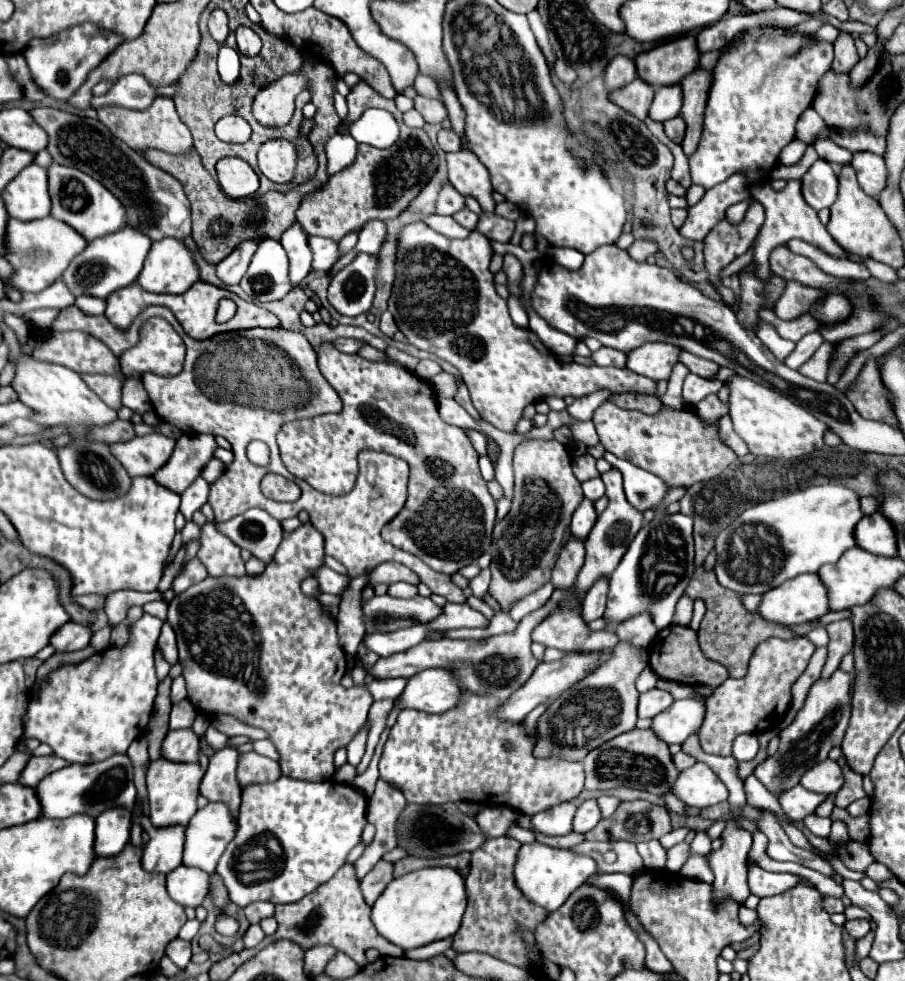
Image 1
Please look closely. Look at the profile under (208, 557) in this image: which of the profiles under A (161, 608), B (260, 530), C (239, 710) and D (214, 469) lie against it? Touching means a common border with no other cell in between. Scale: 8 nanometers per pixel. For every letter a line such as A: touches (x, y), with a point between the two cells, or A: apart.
A: apart
B: touches (226, 536)
C: touches (227, 576)
D: apart

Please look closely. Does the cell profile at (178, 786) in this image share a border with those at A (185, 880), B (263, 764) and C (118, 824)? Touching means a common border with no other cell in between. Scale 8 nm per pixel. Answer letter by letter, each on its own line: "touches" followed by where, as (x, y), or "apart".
A: apart
B: apart
C: apart

